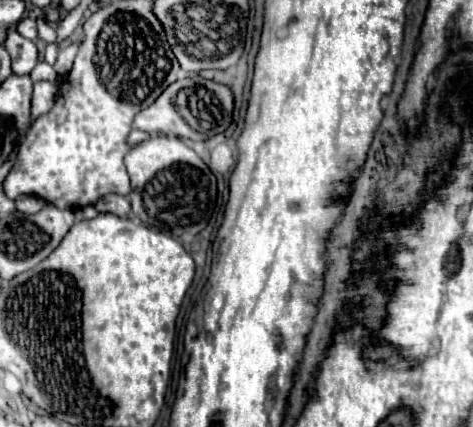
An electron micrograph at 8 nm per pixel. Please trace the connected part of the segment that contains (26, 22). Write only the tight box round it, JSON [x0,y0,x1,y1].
[17,17,37,40]

